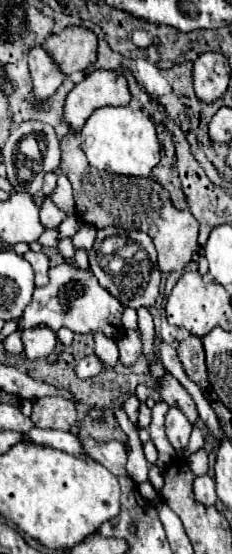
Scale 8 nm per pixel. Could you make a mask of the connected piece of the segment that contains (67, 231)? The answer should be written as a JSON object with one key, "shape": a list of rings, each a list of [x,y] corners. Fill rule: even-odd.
{"shape":[[[67,217],[67,219],[63,221],[63,225],[61,225],[61,231],[63,231],[63,233],[59,233],[59,239],[65,239],[65,237],[71,239],[71,237],[79,231],[79,227],[81,227],[79,219],[75,219],[75,217]]]}

